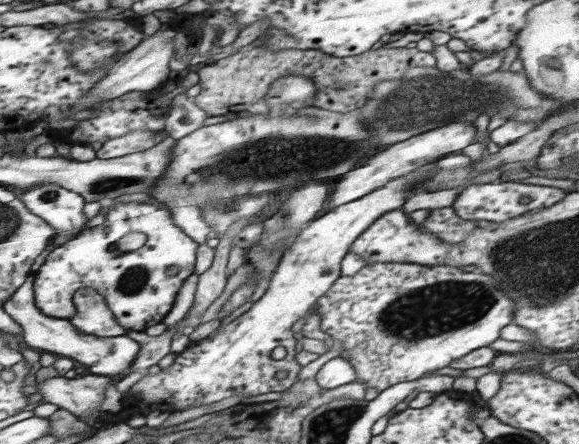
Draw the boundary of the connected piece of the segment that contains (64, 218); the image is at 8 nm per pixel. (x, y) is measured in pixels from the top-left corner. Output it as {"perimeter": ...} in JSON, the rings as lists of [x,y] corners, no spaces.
{"perimeter":[[[56,184],[34,188],[28,194],[22,194],[22,200],[26,200],[26,204],[30,204],[30,211],[44,218],[57,234],[76,234],[82,232],[88,224],[89,219],[84,212],[86,198]]]}

